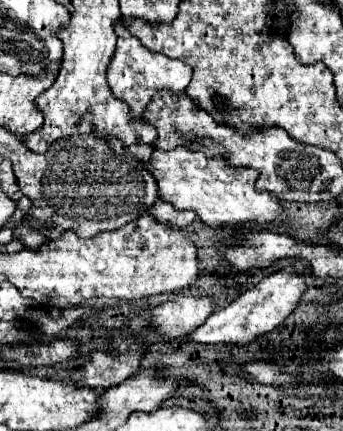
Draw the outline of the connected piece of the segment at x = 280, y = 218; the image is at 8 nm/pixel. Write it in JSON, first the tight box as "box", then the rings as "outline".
{"box":[147,148,287,226],"outline":[[[189,148],[155,150],[147,170],[155,176],[159,184],[161,200],[171,202],[177,210],[193,210],[207,226],[243,226],[247,222],[255,224],[287,224],[287,212],[283,202],[271,192],[257,192],[257,172],[245,168],[233,168],[223,158],[207,158],[201,152]]]}

